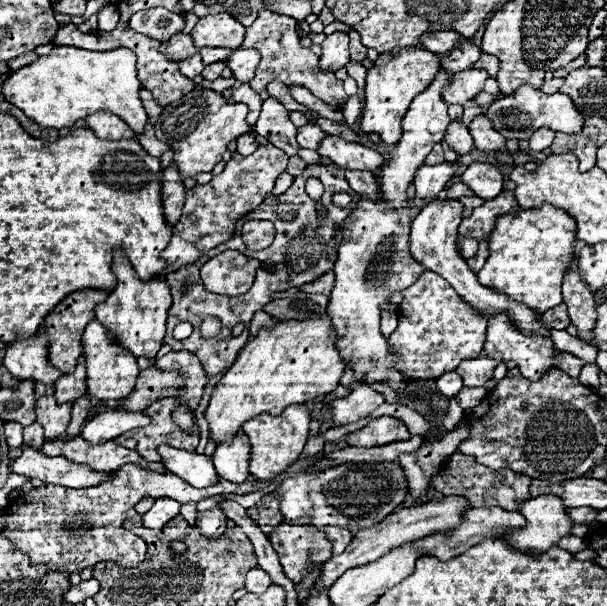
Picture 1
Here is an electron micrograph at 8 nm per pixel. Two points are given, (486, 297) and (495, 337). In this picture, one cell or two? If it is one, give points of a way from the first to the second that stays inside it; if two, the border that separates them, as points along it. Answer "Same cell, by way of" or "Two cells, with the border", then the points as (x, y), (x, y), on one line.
Two cells, with the border (485, 315), (507, 312), (510, 315), (512, 322), (516, 324), (516, 326), (522, 332), (537, 332), (542, 336), (549, 337)

